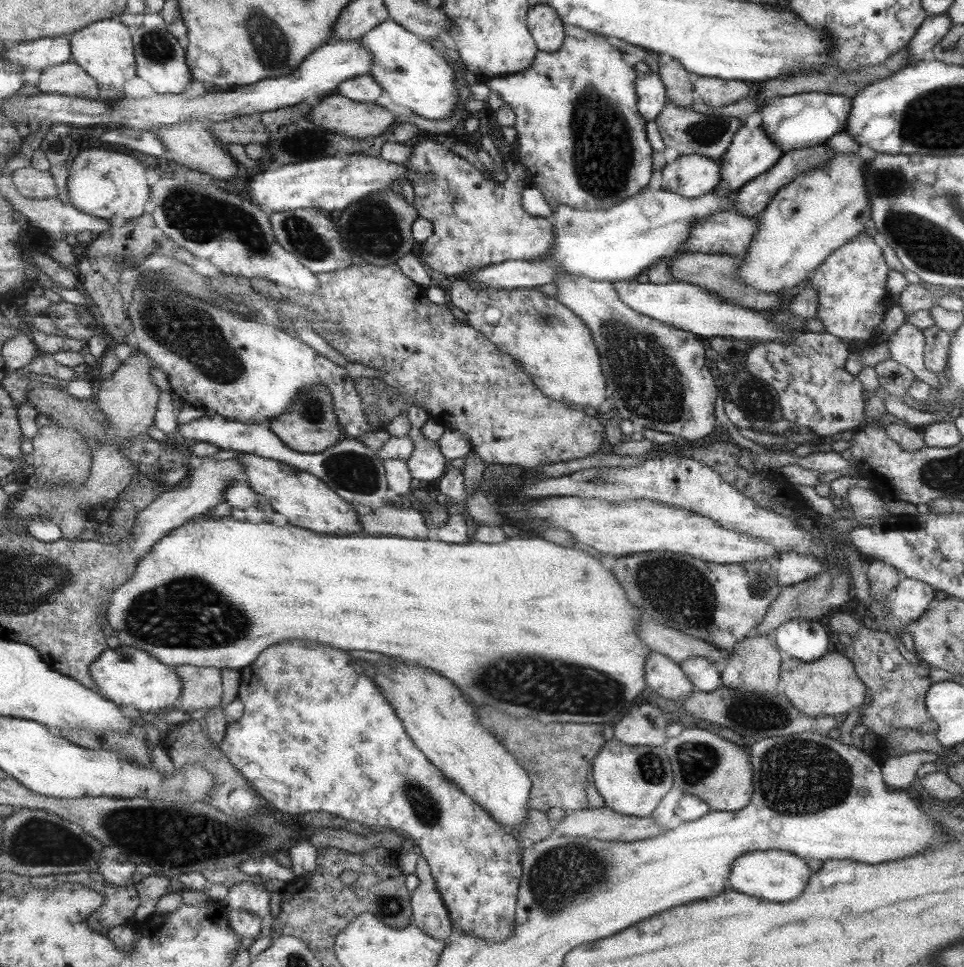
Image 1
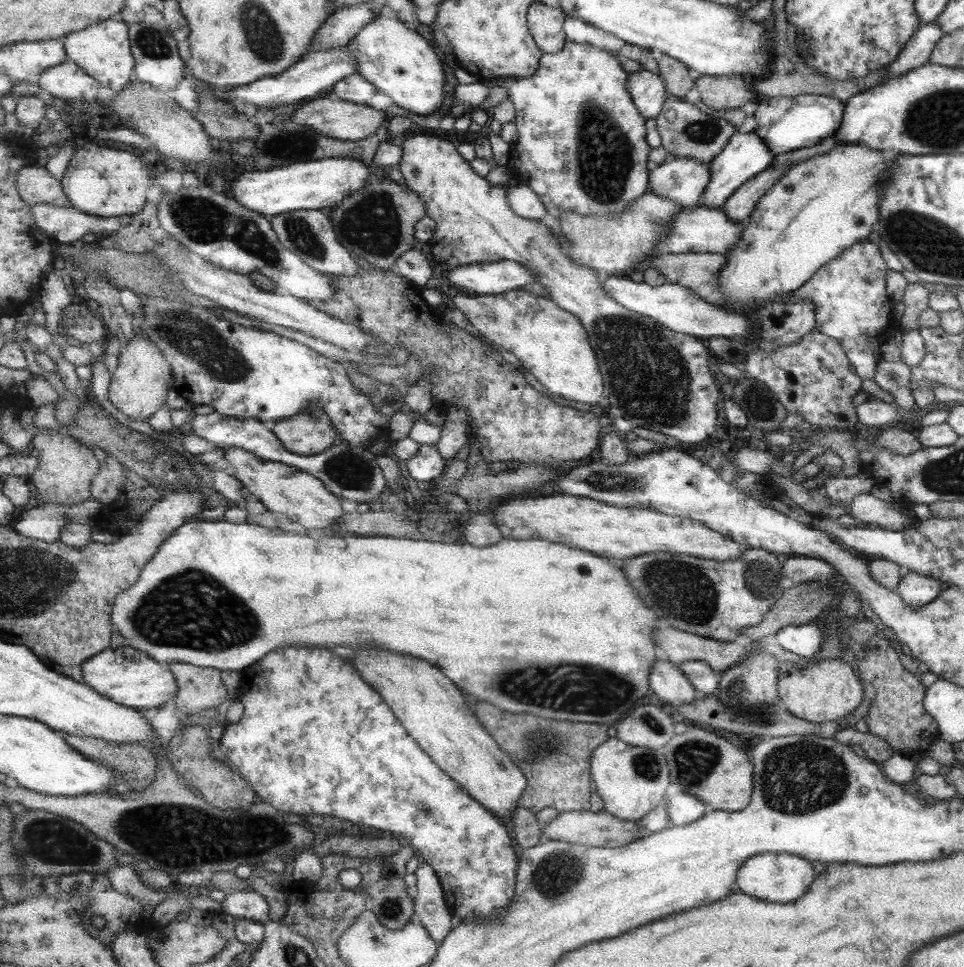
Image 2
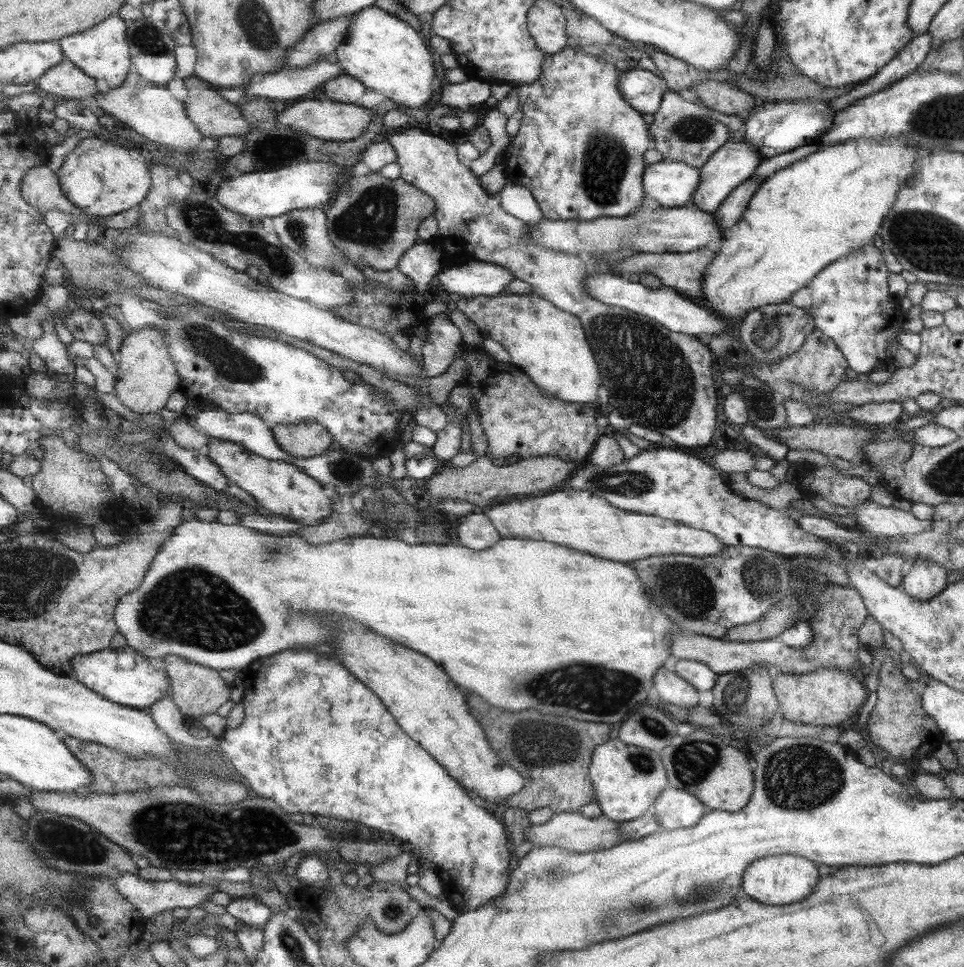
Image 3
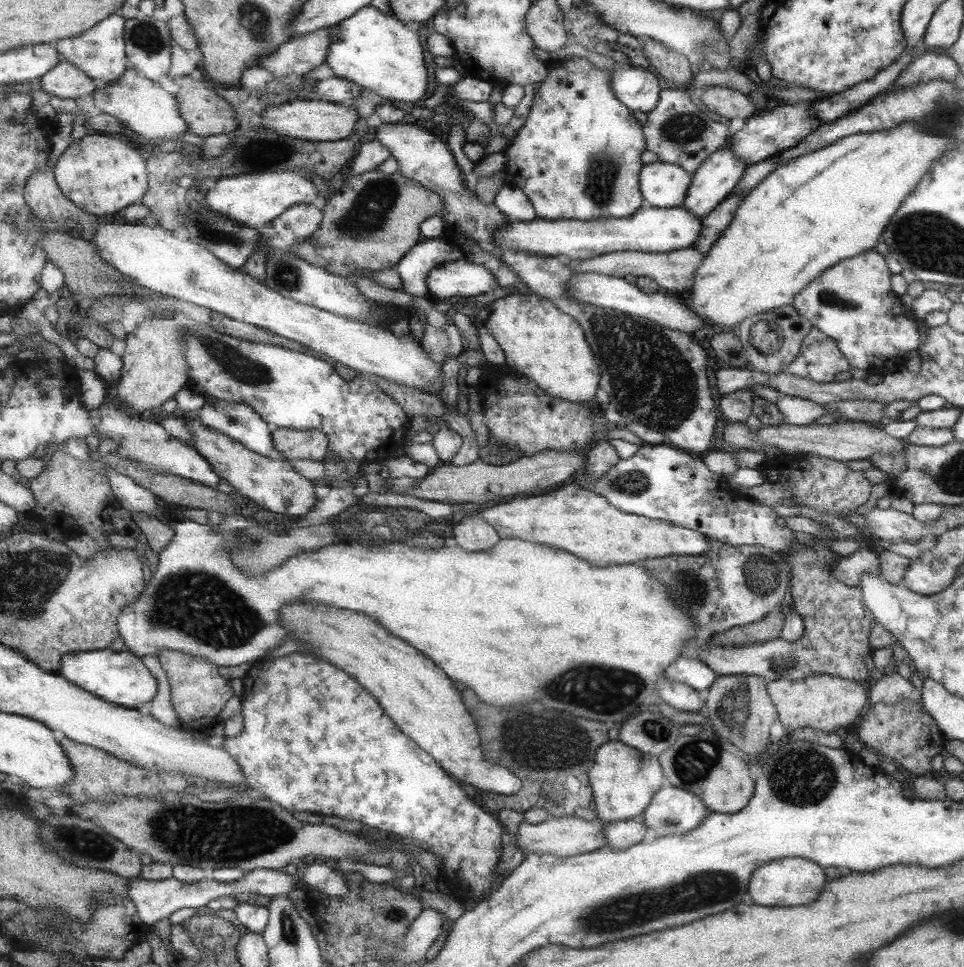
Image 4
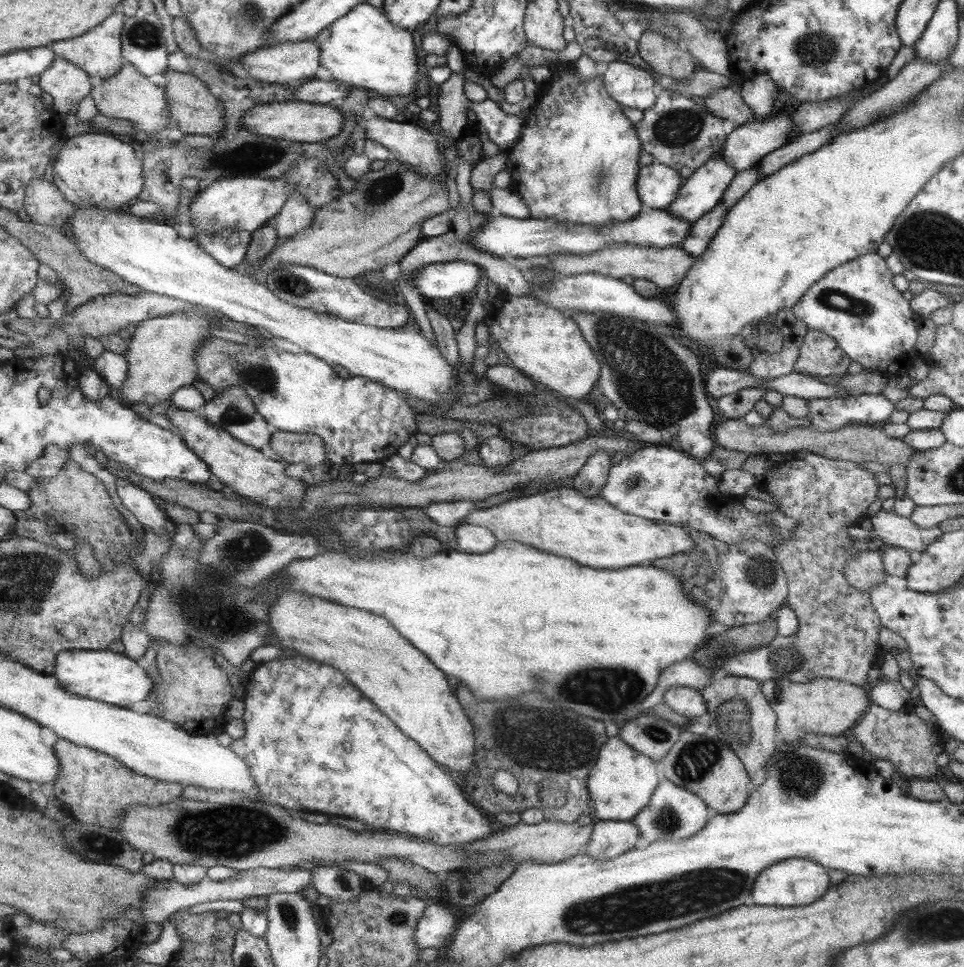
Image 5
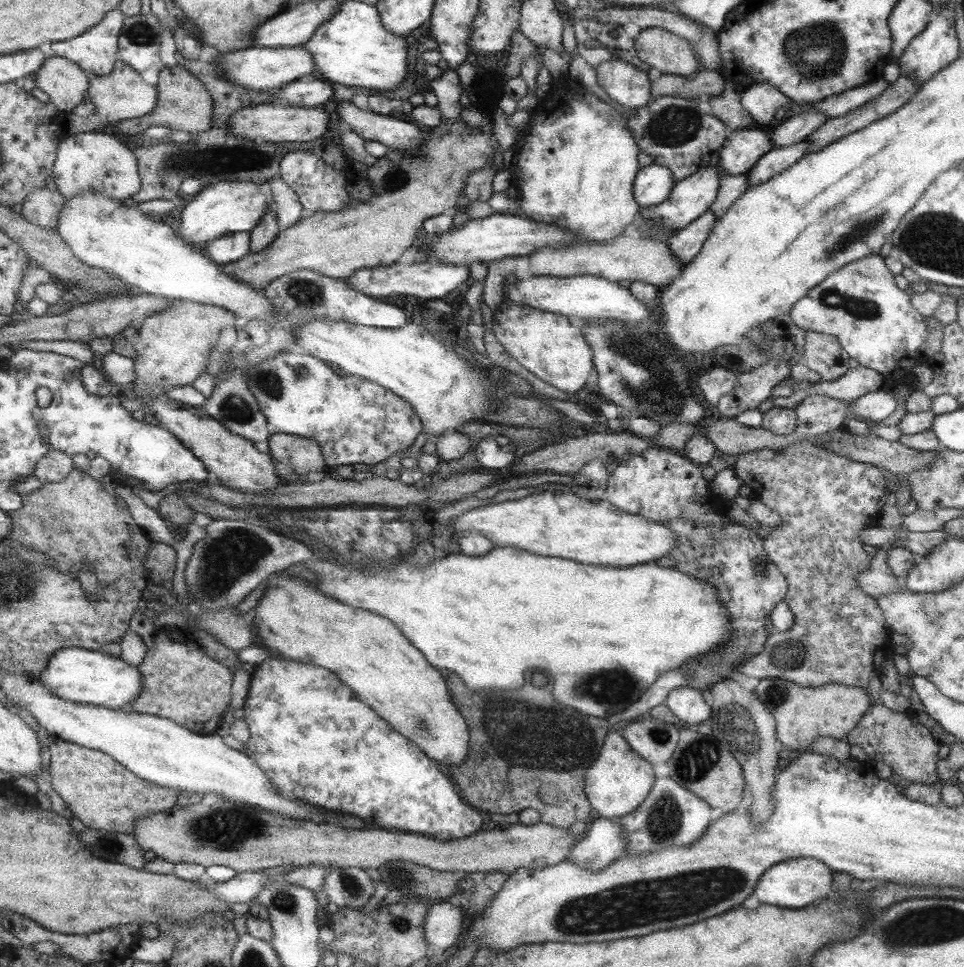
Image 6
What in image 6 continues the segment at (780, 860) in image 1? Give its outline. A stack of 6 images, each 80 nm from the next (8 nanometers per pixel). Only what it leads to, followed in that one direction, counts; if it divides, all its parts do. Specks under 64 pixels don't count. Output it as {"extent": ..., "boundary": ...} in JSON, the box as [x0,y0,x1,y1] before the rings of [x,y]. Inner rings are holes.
{"extent":[752,858,833,909],"boundary":[[[793,858],[779,862],[767,869],[757,881],[752,892],[759,904],[778,906],[784,909],[800,909],[814,904],[813,900],[825,898],[831,892],[833,871],[813,858]]]}

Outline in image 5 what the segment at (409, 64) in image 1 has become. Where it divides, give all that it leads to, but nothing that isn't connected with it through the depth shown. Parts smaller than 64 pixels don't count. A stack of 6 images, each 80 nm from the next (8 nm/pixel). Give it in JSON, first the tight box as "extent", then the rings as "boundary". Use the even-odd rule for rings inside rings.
{"extent":[315,3,419,98],"boundary":[[[367,3],[359,4],[349,14],[324,28],[315,39],[321,48],[321,64],[330,71],[335,80],[378,92],[384,98],[389,95],[409,96],[415,92],[419,66],[417,66],[417,48],[413,34],[409,30],[395,26],[383,9]]]}

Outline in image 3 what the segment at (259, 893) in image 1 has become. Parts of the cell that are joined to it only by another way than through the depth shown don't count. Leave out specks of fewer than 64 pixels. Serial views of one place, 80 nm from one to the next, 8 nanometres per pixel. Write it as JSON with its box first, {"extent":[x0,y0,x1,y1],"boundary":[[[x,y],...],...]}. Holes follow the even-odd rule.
{"extent":[226,897,272,931],"boundary":[[[257,897],[232,899],[226,908],[229,914],[239,920],[239,924],[263,931],[272,917],[271,908],[261,903]]]}

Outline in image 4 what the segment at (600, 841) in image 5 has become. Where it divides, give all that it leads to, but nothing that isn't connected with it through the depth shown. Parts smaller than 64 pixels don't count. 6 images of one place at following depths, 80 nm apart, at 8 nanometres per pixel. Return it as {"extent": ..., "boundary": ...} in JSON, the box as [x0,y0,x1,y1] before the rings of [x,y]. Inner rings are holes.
{"extent":[604,815,646,850],"boundary":[[[642,815],[626,821],[604,822],[604,846],[625,850],[627,846],[640,842],[646,831]]]}

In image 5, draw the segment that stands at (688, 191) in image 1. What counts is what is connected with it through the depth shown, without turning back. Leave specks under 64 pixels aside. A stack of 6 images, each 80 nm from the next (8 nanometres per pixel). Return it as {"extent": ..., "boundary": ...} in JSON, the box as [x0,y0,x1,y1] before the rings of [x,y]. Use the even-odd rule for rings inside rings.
{"extent":[636,163,682,209],"boundary":[[[651,163],[640,167],[636,180],[636,193],[643,209],[664,209],[675,200],[682,185],[679,171],[671,166]]]}

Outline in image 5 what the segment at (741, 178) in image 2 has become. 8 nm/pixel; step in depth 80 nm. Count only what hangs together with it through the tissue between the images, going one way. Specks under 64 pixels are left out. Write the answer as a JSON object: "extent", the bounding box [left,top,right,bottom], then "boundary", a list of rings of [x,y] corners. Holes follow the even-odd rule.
{"extent":[663,154,736,223],"boundary":[[[720,154],[715,155],[683,180],[675,200],[663,210],[683,219],[685,223],[696,222],[719,204],[735,174],[736,170]]]}

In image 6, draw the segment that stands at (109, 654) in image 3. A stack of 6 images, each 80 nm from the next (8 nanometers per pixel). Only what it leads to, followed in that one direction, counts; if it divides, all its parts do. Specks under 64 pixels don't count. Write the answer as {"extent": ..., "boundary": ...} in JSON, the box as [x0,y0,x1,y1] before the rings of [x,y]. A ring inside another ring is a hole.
{"extent":[37,647,145,710],"boundary":[[[79,647],[59,649],[53,654],[47,668],[37,677],[59,699],[81,705],[108,707],[112,710],[127,707],[137,698],[141,698],[141,690],[145,686],[139,666],[125,662],[120,656]]]}

